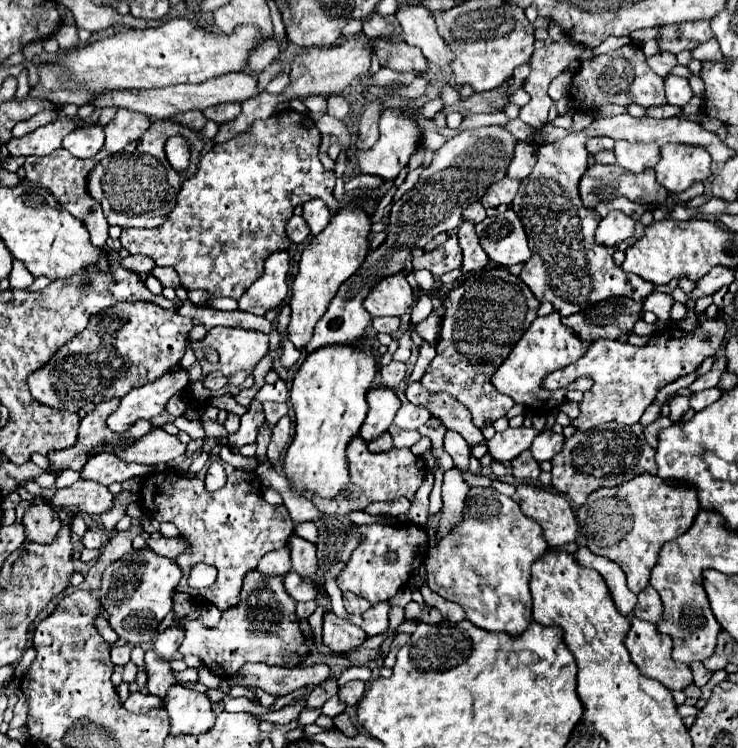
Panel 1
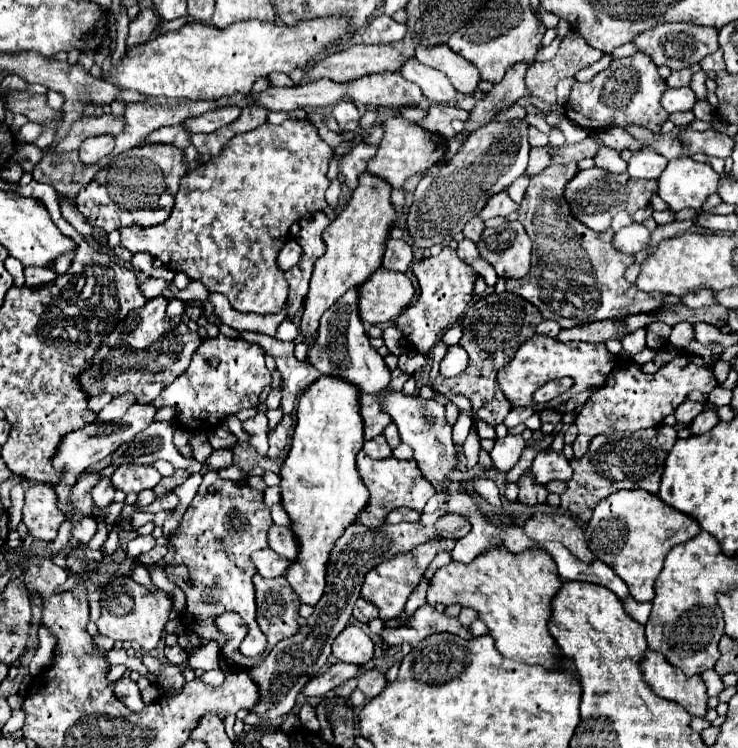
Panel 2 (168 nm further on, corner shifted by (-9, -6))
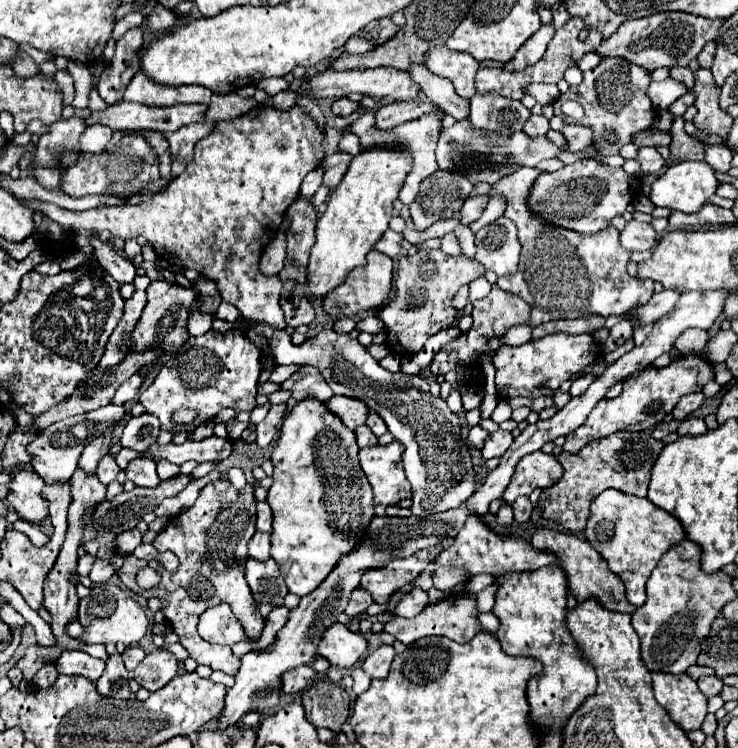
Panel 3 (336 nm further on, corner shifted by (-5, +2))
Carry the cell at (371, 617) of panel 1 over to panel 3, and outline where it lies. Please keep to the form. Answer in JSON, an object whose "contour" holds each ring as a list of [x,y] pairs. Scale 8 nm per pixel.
{"contour":[[[458,591],[456,595],[450,595],[448,599],[428,605],[420,615],[416,615],[414,619],[406,619],[406,617],[392,617],[386,625],[384,625],[386,633],[392,633],[398,641],[402,641],[404,645],[410,645],[412,641],[418,641],[420,637],[428,637],[428,635],[444,635],[456,643],[466,643],[466,639],[472,639],[476,633],[484,631],[482,625],[478,623],[478,609],[476,609],[476,597],[474,595],[466,595],[464,591]]]}

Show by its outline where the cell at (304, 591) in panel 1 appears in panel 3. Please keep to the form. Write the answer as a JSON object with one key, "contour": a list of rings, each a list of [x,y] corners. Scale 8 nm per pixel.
{"contour":[[[306,397],[298,401],[296,407],[288,413],[280,439],[272,451],[274,463],[274,483],[268,489],[268,503],[274,511],[274,531],[272,531],[272,559],[278,563],[280,573],[284,573],[284,581],[290,593],[304,597],[328,577],[332,565],[336,565],[340,553],[348,553],[360,543],[364,529],[374,517],[372,509],[372,489],[364,477],[364,471],[358,465],[358,443],[354,431],[350,431],[342,419],[332,413],[324,401],[314,397]]]}

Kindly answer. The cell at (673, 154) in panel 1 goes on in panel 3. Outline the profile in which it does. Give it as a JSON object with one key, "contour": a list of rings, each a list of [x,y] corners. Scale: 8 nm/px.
{"contour":[[[682,161],[668,167],[668,171],[652,183],[650,201],[656,207],[696,213],[718,185],[714,169],[706,161]]]}

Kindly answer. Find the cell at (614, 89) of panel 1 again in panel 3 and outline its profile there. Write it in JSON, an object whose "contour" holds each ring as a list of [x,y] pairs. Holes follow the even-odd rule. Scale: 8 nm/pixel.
{"contour":[[[604,57],[596,69],[584,73],[584,81],[580,85],[572,85],[564,95],[558,97],[558,101],[554,103],[554,107],[556,107],[554,111],[558,117],[562,117],[568,123],[592,127],[594,129],[594,147],[600,147],[598,139],[596,139],[598,135],[614,135],[616,137],[614,143],[608,143],[608,141],[602,143],[604,145],[602,155],[614,155],[614,153],[618,153],[618,149],[622,145],[630,143],[634,133],[650,129],[656,119],[656,109],[646,95],[650,81],[652,81],[652,77],[644,67],[638,67],[622,57]],[[564,101],[578,101],[584,107],[584,117],[578,121],[568,119],[560,107]]]}

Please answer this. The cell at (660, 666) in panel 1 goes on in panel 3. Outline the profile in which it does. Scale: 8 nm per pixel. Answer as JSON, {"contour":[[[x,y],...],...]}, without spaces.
{"contour":[[[652,673],[652,689],[656,701],[668,709],[670,717],[680,723],[684,731],[698,729],[706,717],[706,697],[700,693],[698,683],[688,675]]]}

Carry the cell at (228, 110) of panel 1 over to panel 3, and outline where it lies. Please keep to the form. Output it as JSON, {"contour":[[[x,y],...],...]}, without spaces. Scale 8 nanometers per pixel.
{"contour":[[[118,101],[114,105],[108,105],[104,111],[94,111],[88,119],[84,119],[86,125],[102,123],[110,129],[120,131],[142,131],[142,129],[154,129],[154,131],[176,131],[184,125],[204,121],[206,119],[208,105],[194,103],[194,105],[174,105],[168,109],[156,109],[146,105],[134,105],[128,101]]]}

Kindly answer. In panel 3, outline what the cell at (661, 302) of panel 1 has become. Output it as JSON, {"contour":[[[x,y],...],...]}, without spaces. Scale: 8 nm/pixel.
{"contour":[[[686,329],[674,343],[674,347],[680,353],[700,353],[708,343],[708,335],[706,331],[700,329]]]}

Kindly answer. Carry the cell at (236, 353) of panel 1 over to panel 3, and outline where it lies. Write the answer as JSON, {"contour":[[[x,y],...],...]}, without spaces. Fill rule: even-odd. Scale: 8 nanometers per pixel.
{"contour":[[[210,329],[200,337],[190,337],[172,357],[164,357],[160,371],[156,373],[152,385],[142,387],[140,403],[148,413],[160,419],[162,429],[178,433],[178,431],[194,431],[198,425],[214,419],[220,409],[232,407],[236,411],[252,411],[256,407],[256,385],[258,375],[262,371],[262,353],[260,349],[242,333],[228,331],[218,333]],[[178,409],[192,409],[198,413],[196,421],[188,425],[172,423],[172,413]]]}

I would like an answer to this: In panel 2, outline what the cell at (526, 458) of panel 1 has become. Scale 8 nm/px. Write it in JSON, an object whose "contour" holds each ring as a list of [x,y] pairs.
{"contour":[[[532,473],[524,475],[524,477],[520,479],[518,487],[520,487],[520,495],[518,495],[520,503],[524,503],[524,505],[544,505],[544,503],[546,503],[548,491],[546,491],[544,485],[534,485]]]}

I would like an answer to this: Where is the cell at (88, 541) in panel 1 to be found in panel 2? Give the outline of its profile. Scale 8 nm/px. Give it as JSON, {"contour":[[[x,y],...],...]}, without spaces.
{"contour":[[[134,403],[128,413],[122,417],[122,421],[118,423],[104,423],[104,425],[86,425],[84,429],[76,429],[72,433],[66,433],[64,435],[64,441],[60,441],[60,453],[56,453],[56,457],[52,457],[52,467],[56,471],[62,471],[62,477],[60,481],[56,483],[56,495],[58,495],[58,509],[62,511],[64,517],[70,519],[72,523],[72,537],[76,537],[82,545],[88,543],[94,533],[96,533],[96,521],[94,517],[84,517],[84,513],[80,513],[78,509],[72,509],[70,505],[70,491],[72,491],[72,485],[78,481],[80,473],[86,471],[88,467],[100,463],[104,457],[108,457],[110,453],[114,453],[122,443],[130,441],[136,433],[140,433],[142,429],[146,429],[152,421],[154,421],[154,413],[156,413],[156,407],[152,405],[140,405],[140,403]]]}

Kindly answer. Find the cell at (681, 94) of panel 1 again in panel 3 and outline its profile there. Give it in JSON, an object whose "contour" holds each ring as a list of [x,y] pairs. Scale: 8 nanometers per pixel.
{"contour":[[[666,79],[666,81],[652,81],[648,87],[648,97],[652,99],[656,109],[668,109],[676,99],[680,99],[682,95],[686,95],[688,89],[684,83],[676,81],[676,79]]]}

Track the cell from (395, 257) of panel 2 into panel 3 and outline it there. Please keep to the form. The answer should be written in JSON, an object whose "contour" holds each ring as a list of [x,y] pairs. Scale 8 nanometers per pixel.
{"contour":[[[388,229],[388,231],[380,237],[380,241],[374,245],[374,249],[380,251],[380,253],[384,253],[384,255],[388,255],[388,257],[396,257],[396,255],[402,253],[402,247],[400,247],[402,241],[404,241],[404,237],[402,237],[400,233]]]}

